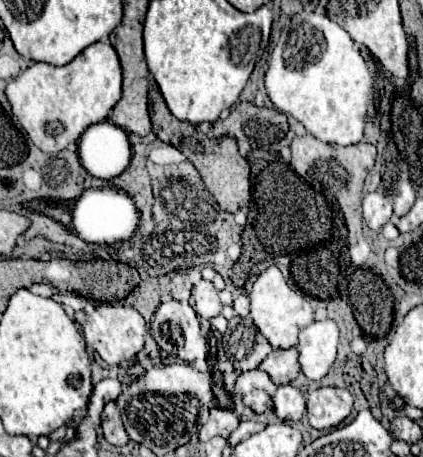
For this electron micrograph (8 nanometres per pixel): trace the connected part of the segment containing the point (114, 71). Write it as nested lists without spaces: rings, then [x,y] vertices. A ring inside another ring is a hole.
[[[96,42],[60,68],[32,62],[6,86],[6,98],[30,140],[42,152],[60,152],[68,144],[78,142],[90,124],[110,118],[112,108],[120,100],[120,88],[122,74],[116,50],[110,42]]]

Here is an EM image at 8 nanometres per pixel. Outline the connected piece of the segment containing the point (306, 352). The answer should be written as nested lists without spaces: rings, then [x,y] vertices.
[[[334,320],[312,322],[300,330],[300,342],[296,346],[300,352],[300,366],[306,378],[320,380],[328,374],[332,362],[336,360],[338,348],[338,326]]]

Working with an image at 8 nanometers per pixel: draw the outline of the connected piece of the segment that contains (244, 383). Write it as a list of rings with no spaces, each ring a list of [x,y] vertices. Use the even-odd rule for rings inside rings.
[[[248,370],[240,374],[236,380],[236,392],[242,396],[242,402],[256,414],[264,414],[274,408],[272,396],[276,392],[276,386],[262,370]]]

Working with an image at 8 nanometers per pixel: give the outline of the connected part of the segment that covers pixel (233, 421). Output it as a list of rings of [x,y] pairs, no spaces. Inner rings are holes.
[[[212,408],[210,410],[210,418],[208,422],[200,428],[198,438],[200,440],[210,440],[214,436],[222,436],[228,438],[236,428],[238,428],[240,420],[232,410],[222,410],[222,408]]]

